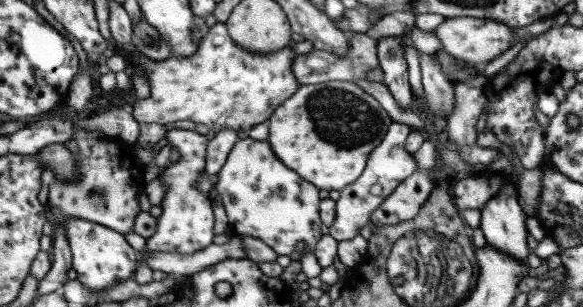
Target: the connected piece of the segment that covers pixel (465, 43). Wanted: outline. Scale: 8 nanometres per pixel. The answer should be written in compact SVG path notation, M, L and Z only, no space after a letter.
M447 18L434 31L443 44L442 50L447 54L467 63L482 65L484 68L487 68L495 57L499 57L515 44L515 28L507 26L505 22L489 18Z

